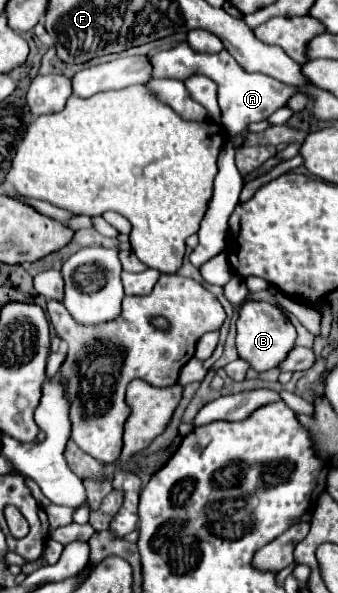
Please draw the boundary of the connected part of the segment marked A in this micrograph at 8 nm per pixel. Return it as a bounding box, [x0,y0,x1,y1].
[148,41,296,135]

